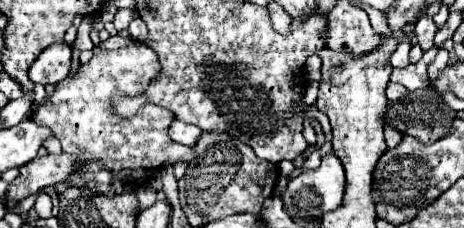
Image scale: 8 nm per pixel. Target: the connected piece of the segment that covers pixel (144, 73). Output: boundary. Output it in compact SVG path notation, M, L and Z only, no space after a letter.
M127 45L117 51L101 51L93 55L87 65L79 65L79 71L73 77L57 83L55 93L35 111L35 121L39 125L51 127L53 135L61 141L63 153L83 153L83 161L101 159L103 169L117 173L121 179L129 177L131 181L135 175L145 173L149 177L149 171L159 169L165 161L191 161L195 157L195 149L175 143L167 135L169 125L175 119L171 111L145 105L131 119L117 119L109 111L107 97L113 89L137 89L137 93L141 93L157 71L159 59L147 45Z

